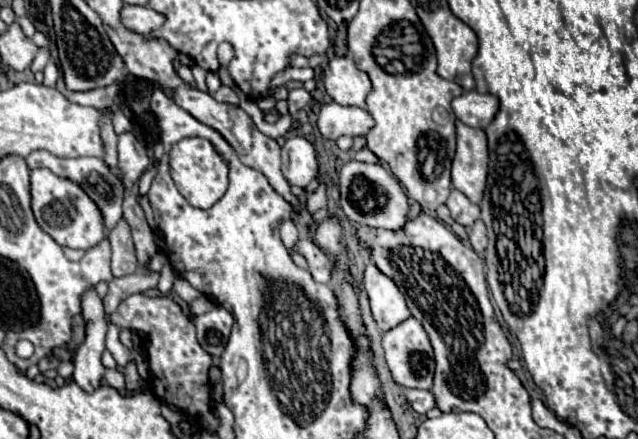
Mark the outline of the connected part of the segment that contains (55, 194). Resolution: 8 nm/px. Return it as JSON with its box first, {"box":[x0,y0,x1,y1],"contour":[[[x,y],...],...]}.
{"box":[31,169,105,249],"contour":[[[49,169],[31,171],[31,209],[37,225],[61,247],[91,249],[105,237],[105,227],[101,225],[101,213],[97,213],[97,205],[93,205],[79,185],[53,175]]]}

